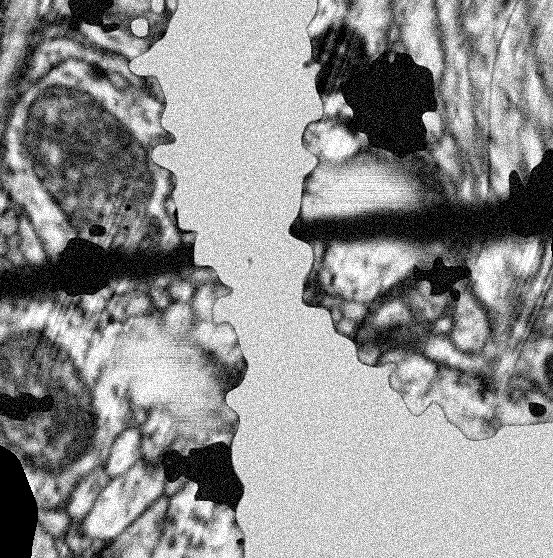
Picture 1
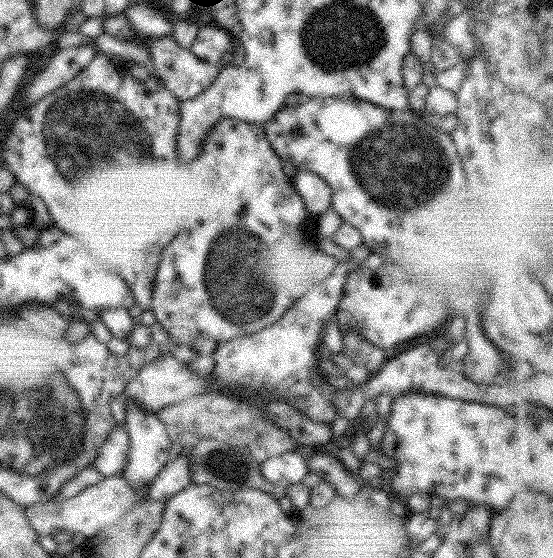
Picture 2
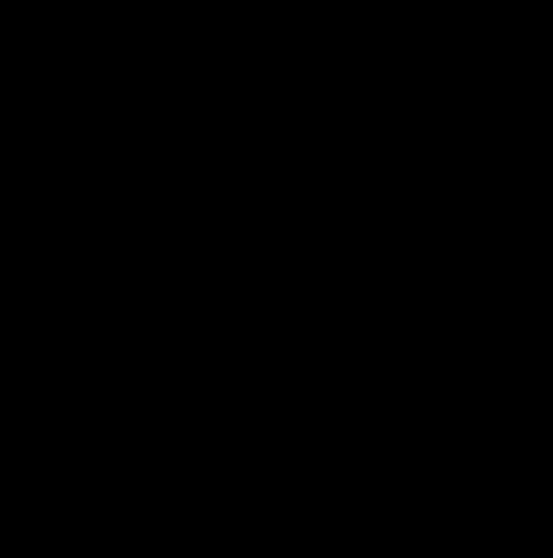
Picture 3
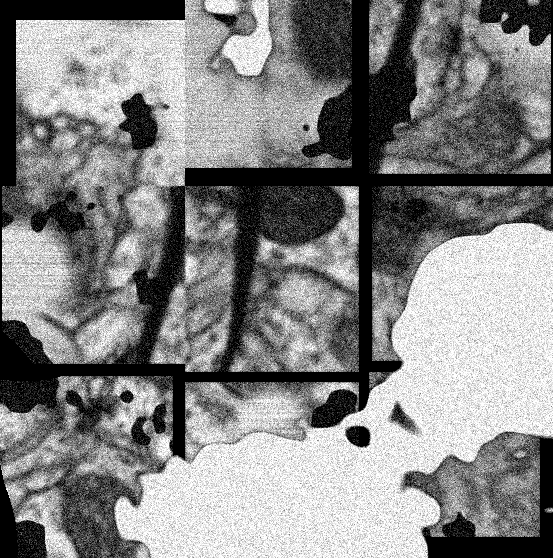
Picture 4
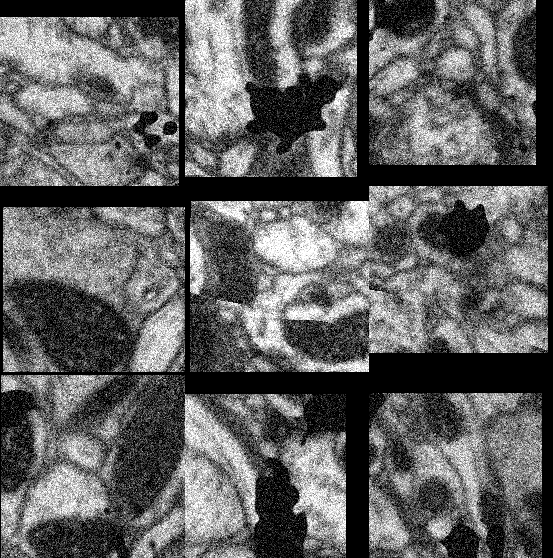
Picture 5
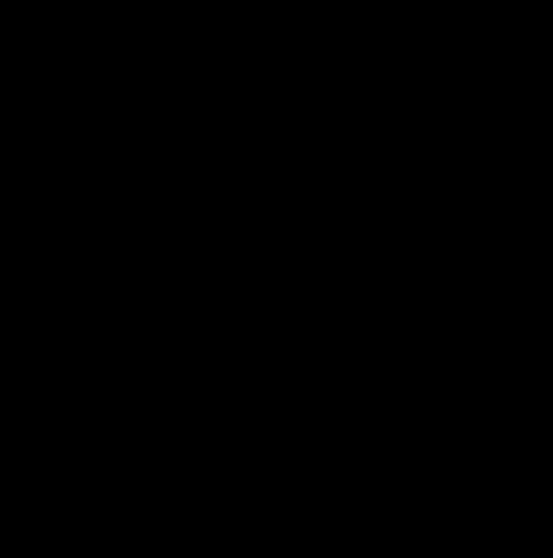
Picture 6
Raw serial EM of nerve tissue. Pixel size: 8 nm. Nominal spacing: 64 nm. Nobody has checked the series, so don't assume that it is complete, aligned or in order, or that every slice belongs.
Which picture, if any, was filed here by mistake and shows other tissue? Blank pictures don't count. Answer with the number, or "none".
5

